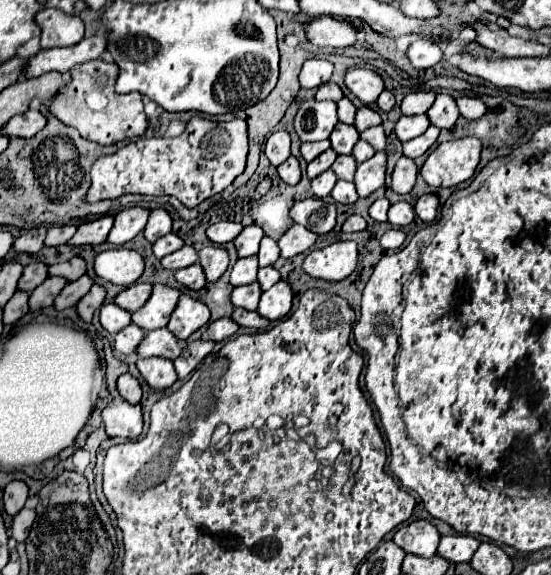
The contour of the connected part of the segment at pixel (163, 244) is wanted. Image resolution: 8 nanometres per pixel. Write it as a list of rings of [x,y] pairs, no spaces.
[[[167,233],[167,235],[159,237],[159,239],[153,243],[153,253],[155,253],[157,259],[163,259],[165,255],[169,255],[169,253],[181,249],[183,245],[185,245],[185,243],[183,243],[183,239],[181,239],[179,235],[175,235],[175,233]]]

